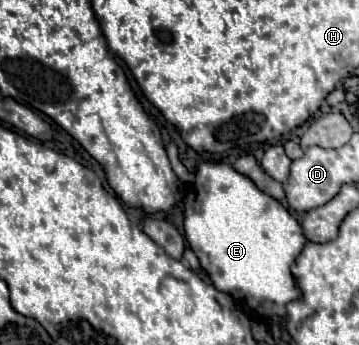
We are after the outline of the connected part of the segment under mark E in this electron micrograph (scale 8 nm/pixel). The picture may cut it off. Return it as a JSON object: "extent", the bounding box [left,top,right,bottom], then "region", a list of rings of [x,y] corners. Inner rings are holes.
{"extent":[185,163,307,317],"region":[[[225,163],[197,165],[197,179],[191,191],[195,197],[185,197],[185,237],[199,257],[201,267],[211,275],[213,285],[261,317],[283,317],[285,305],[299,297],[299,289],[291,275],[291,263],[307,243],[297,219],[279,201],[261,193],[249,177]]]}

